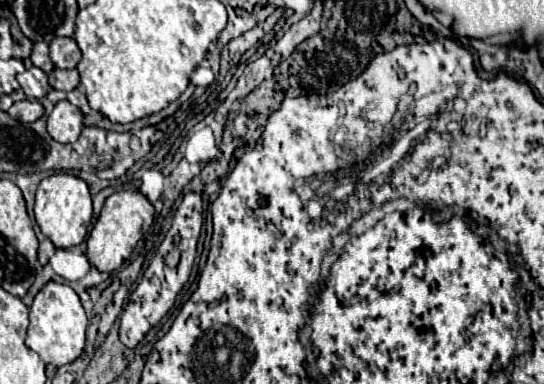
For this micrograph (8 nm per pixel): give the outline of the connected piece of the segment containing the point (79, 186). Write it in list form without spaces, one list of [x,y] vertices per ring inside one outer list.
[[[53,174],[41,180],[35,194],[35,220],[39,230],[53,242],[55,248],[71,248],[85,240],[91,224],[91,194],[87,184],[73,174]]]

